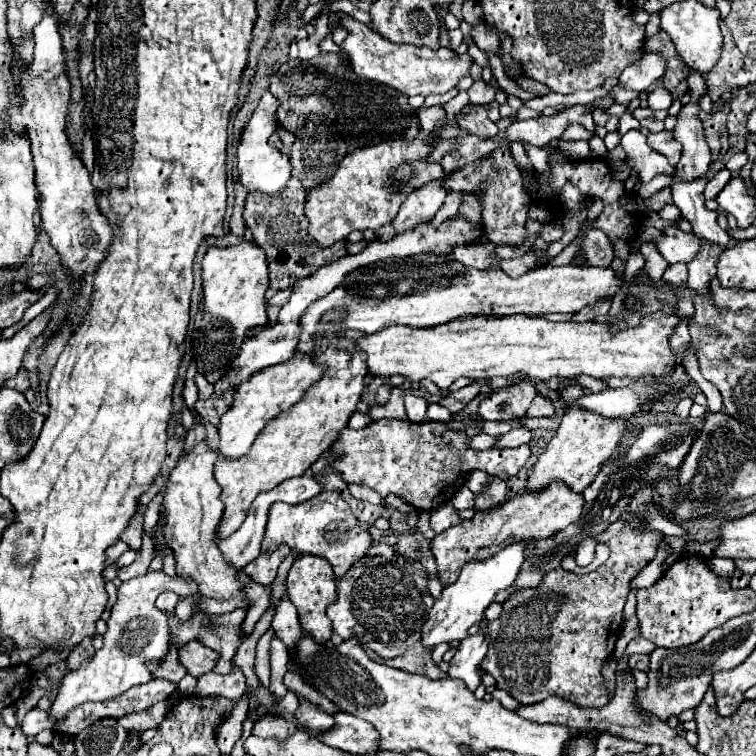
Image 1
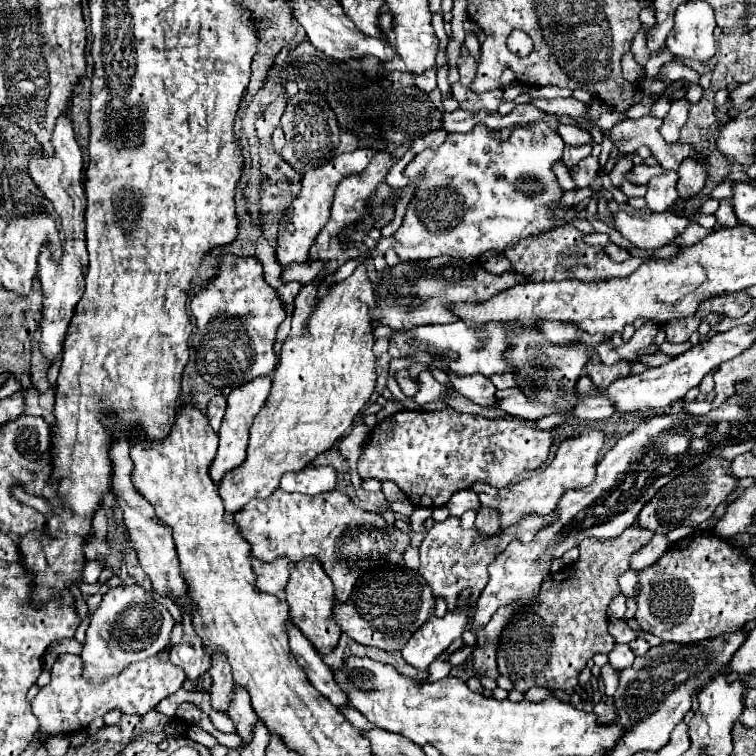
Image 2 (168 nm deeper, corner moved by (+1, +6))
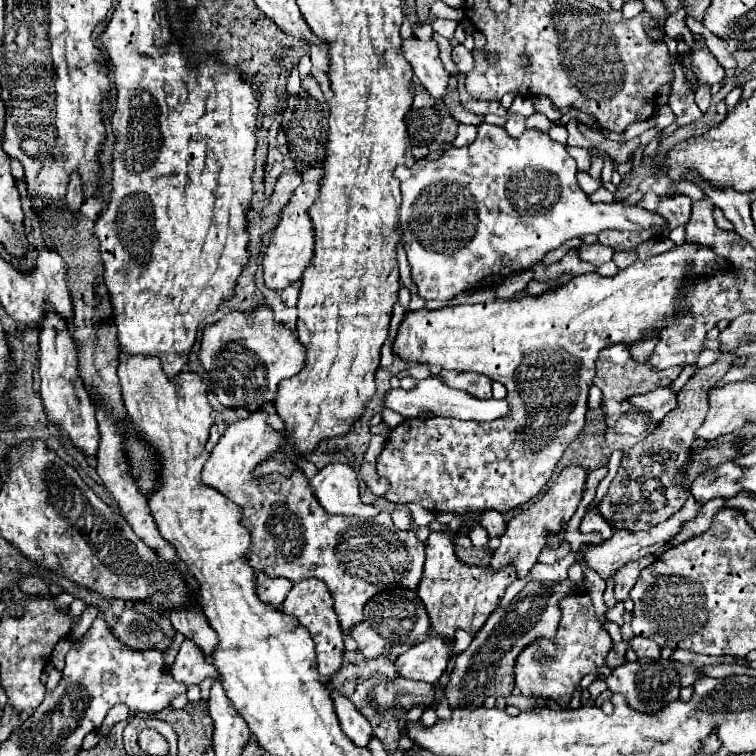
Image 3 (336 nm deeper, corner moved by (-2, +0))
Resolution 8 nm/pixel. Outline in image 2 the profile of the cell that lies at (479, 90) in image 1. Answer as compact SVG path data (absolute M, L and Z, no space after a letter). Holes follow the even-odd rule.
M461 55L457 59L457 69L459 69L459 81L461 85L469 87L471 81L475 79L475 73L477 73L477 63L471 55Z

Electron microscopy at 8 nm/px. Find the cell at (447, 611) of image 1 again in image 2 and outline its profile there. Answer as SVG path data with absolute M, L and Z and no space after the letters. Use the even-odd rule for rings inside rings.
M463 593L461 607L455 613L447 613L443 619L431 617L423 627L419 627L419 631L411 635L407 645L401 649L403 659L411 667L419 671L427 671L429 665L443 651L447 651L447 647L455 639L463 635L467 627L467 613L469 613L469 605L465 601L467 601L467 593Z

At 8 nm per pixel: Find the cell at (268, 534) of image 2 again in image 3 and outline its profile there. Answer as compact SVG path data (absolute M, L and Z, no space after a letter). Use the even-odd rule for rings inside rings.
M260 407L246 419L230 423L202 469L202 481L240 507L242 525L252 535L248 561L254 571L264 571L270 577L288 577L294 583L308 577L322 579L334 597L340 625L348 631L364 619L362 607L366 599L380 589L418 587L424 565L424 543L416 539L414 529L400 531L392 523L390 513L378 513L374 529L360 517L330 515L314 499L302 471L294 471L292 477L272 473L254 479L252 469L282 449L280 435L266 419L268 411Z

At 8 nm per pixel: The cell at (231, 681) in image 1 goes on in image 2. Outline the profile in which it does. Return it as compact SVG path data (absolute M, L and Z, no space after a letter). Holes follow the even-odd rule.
M235 689L235 701L231 703L229 717L235 723L235 733L241 737L243 747L247 747L253 739L253 727L257 723L255 711L251 709L251 703L247 701L247 693L239 693L239 689Z

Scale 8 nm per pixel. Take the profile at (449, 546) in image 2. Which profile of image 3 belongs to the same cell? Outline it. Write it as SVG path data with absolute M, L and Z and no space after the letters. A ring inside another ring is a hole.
M452 531L430 533L426 541L426 563L418 585L418 595L426 605L426 611L432 621L430 631L446 639L452 639L456 629L464 629L474 635L484 625L488 615L496 609L506 587L516 579L514 567L502 567L502 571L494 571L490 565L478 567L462 563L454 555L454 539L456 533Z

